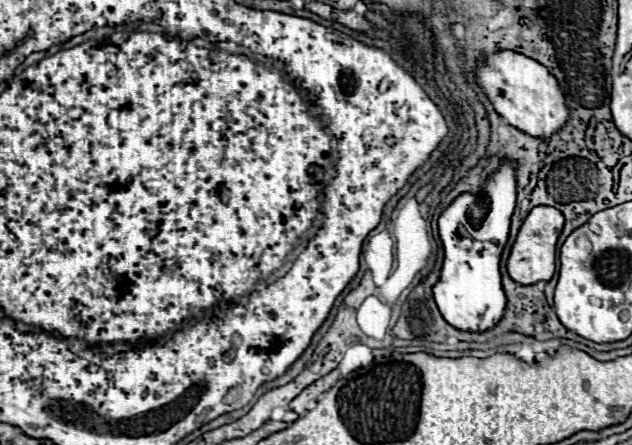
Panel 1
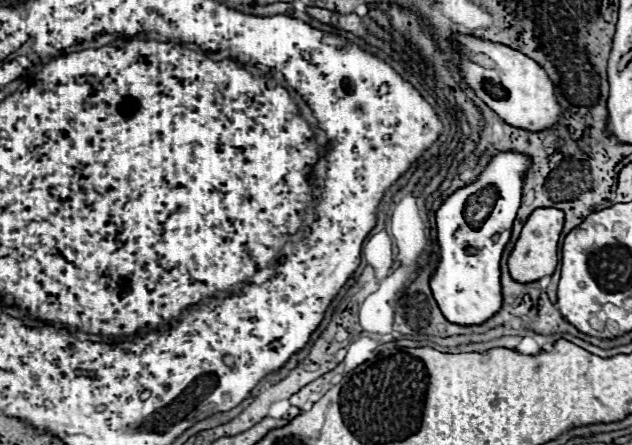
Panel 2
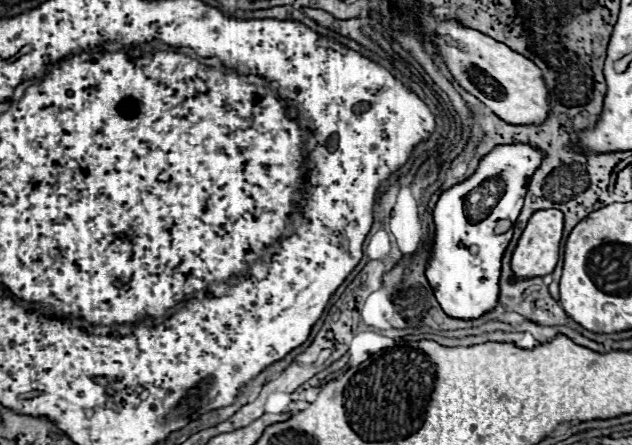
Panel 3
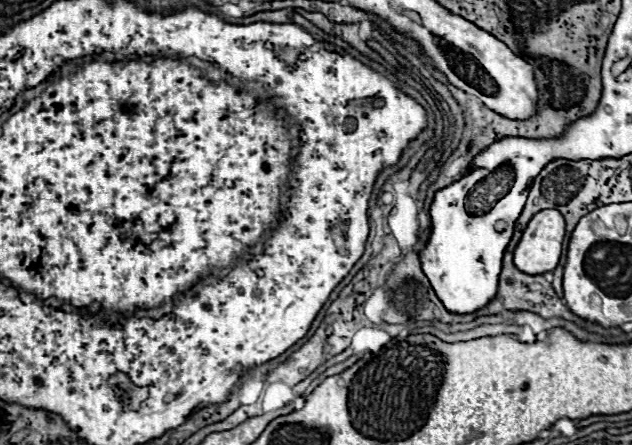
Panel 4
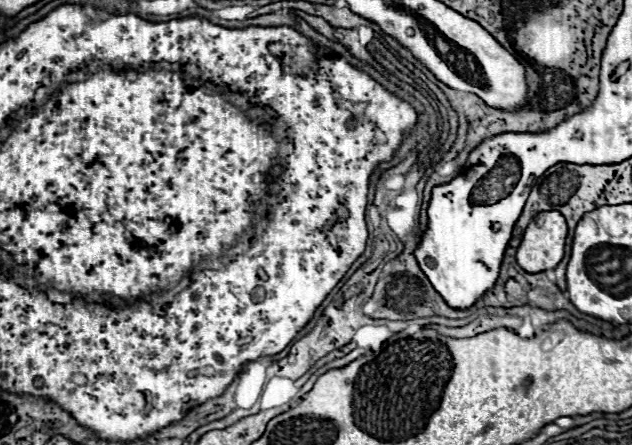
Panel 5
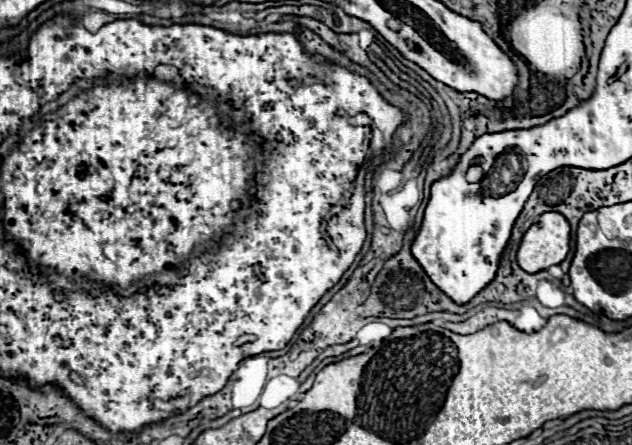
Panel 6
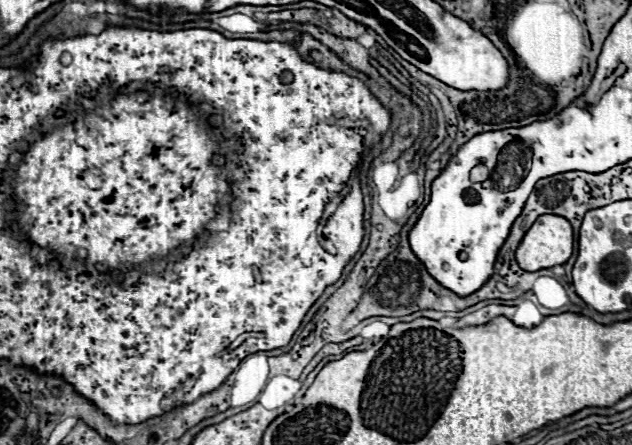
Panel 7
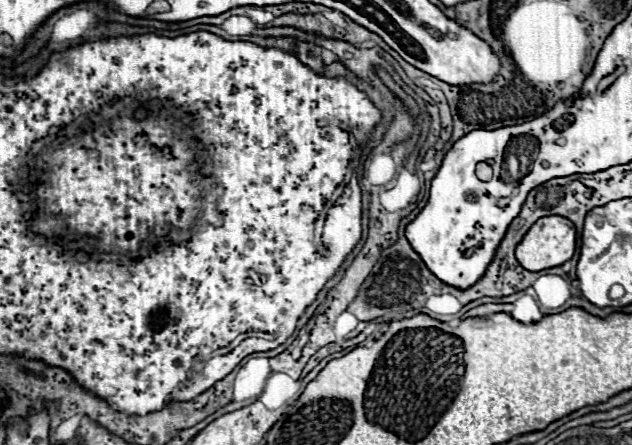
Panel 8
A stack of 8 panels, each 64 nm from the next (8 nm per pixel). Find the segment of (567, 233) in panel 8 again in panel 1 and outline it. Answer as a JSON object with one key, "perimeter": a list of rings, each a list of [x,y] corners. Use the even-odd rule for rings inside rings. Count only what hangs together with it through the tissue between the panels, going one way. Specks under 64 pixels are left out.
{"perimeter":[[[536,206],[526,216],[518,238],[512,246],[512,254],[508,258],[508,274],[518,284],[536,284],[540,280],[550,280],[556,270],[556,242],[564,226],[564,216],[560,210],[552,206]]]}

